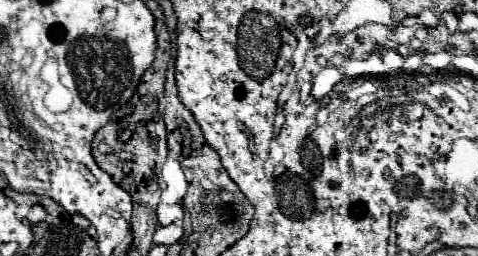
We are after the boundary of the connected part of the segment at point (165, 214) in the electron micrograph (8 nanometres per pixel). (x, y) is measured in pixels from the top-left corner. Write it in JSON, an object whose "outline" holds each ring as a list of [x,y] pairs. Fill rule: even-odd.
{"outline":[[[159,203],[159,207],[157,207],[157,219],[159,219],[159,225],[171,225],[171,223],[183,219],[183,207],[181,205]]]}

